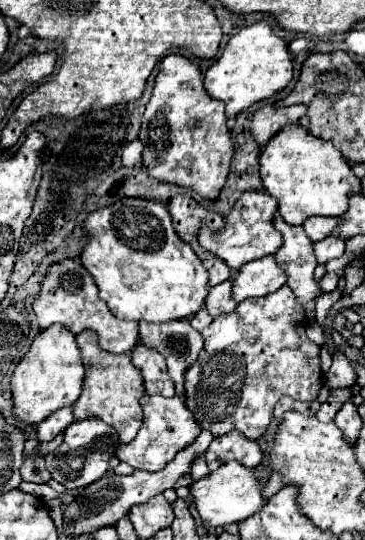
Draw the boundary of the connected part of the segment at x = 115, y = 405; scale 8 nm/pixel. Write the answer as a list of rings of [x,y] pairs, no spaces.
[[[83,331],[77,335],[77,343],[83,353],[85,363],[85,381],[83,381],[83,393],[75,401],[75,419],[87,419],[87,417],[101,417],[107,425],[115,427],[121,443],[129,443],[139,425],[141,425],[141,397],[145,395],[143,389],[143,375],[139,369],[135,369],[131,357],[127,353],[115,355],[99,349],[99,337],[95,331]]]

